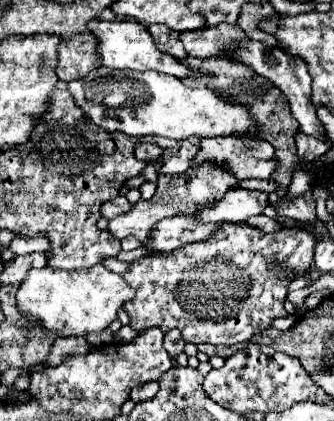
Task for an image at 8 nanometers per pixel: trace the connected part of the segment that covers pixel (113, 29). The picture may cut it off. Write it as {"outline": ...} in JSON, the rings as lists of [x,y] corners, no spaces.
{"outline":[[[90,20],[88,22],[88,30],[96,36],[98,42],[98,56],[100,56],[100,66],[106,68],[120,68],[120,70],[154,70],[154,72],[162,72],[162,74],[170,74],[176,78],[186,78],[190,76],[190,70],[186,66],[182,66],[176,58],[160,52],[154,42],[152,36],[148,34],[148,30],[138,24],[138,22],[102,22],[102,20]]]}

